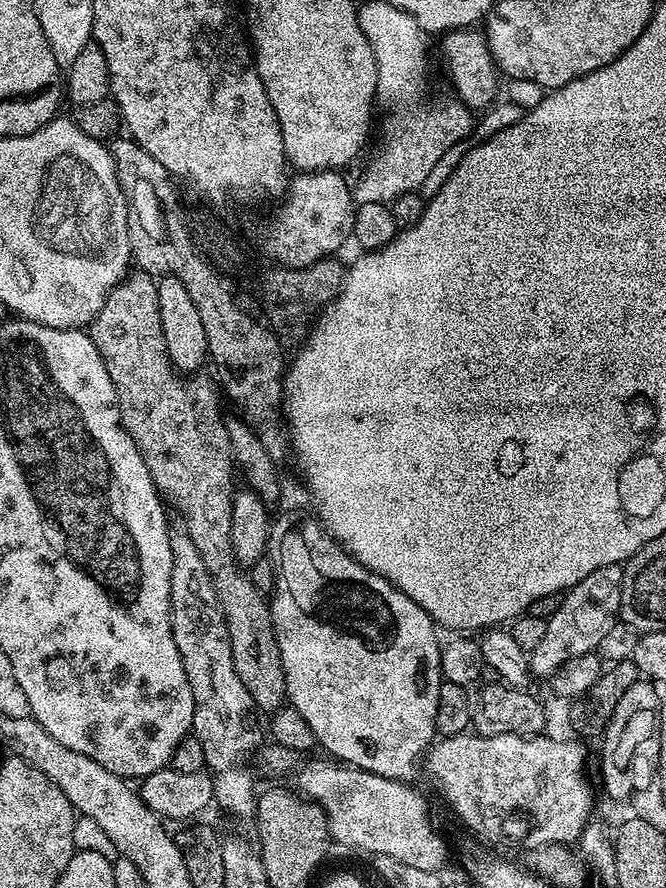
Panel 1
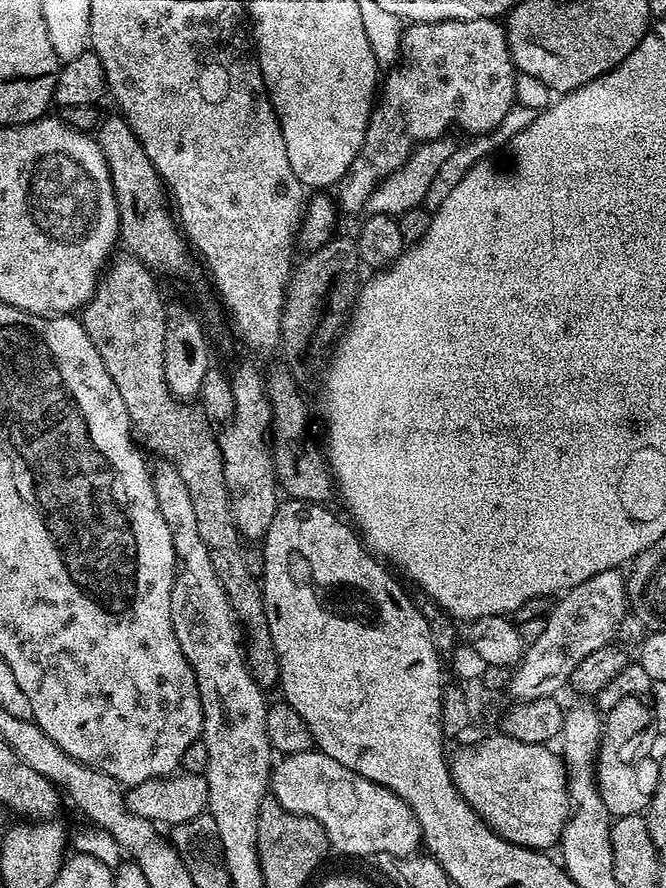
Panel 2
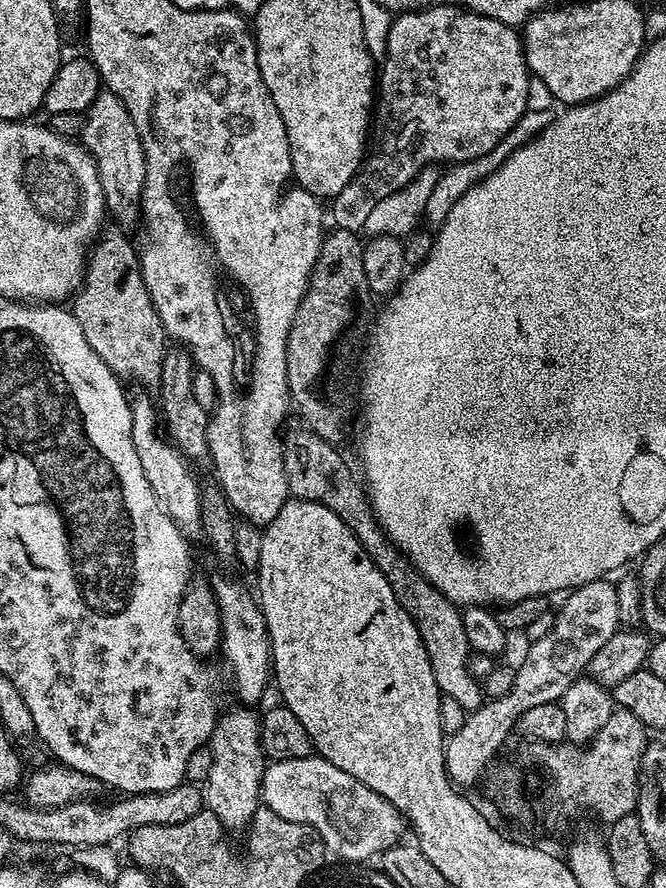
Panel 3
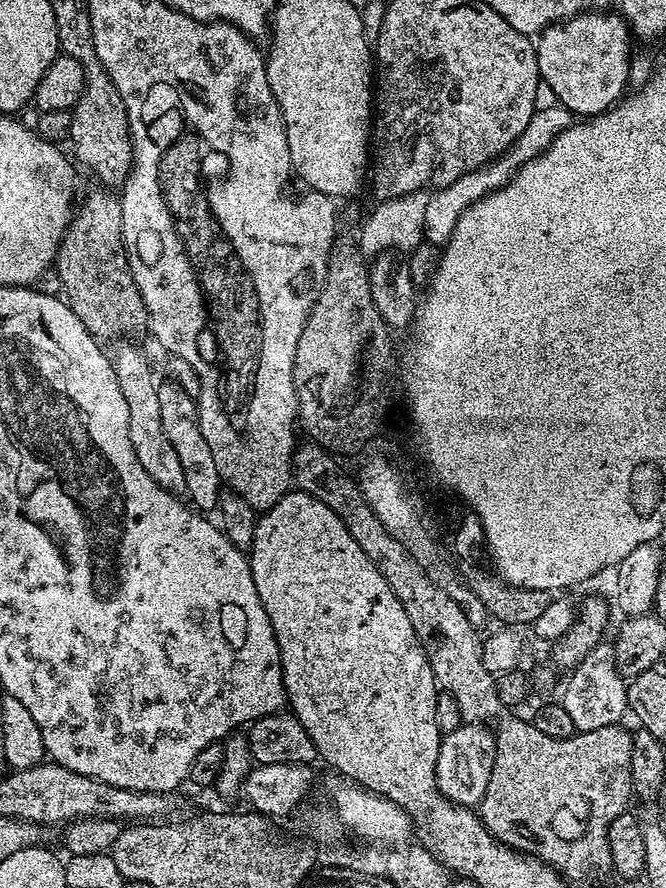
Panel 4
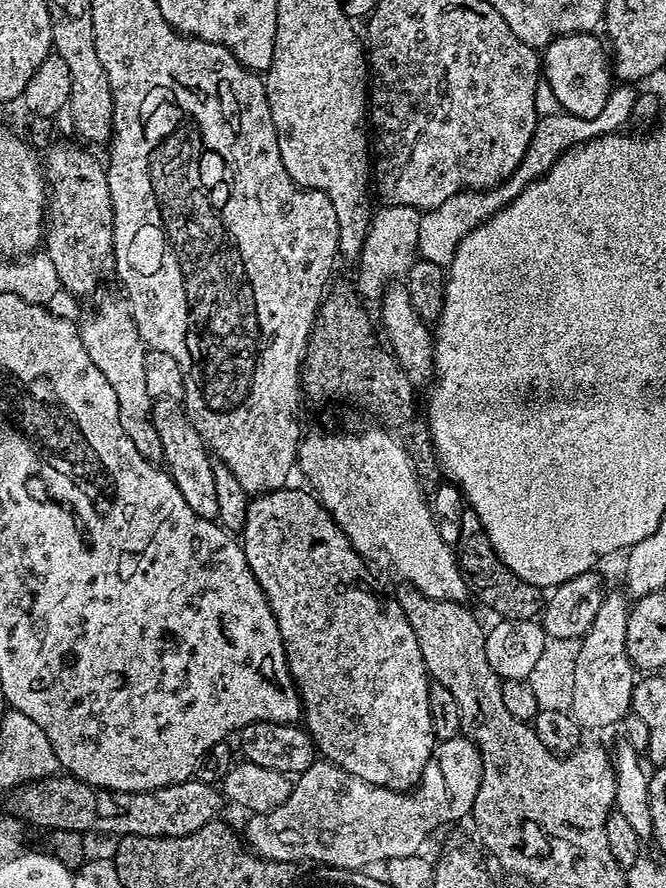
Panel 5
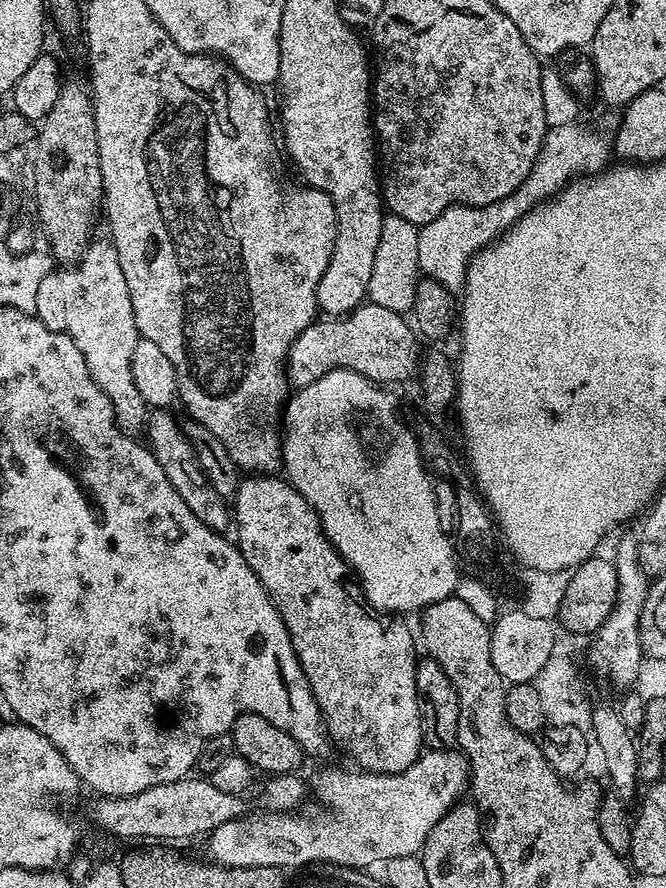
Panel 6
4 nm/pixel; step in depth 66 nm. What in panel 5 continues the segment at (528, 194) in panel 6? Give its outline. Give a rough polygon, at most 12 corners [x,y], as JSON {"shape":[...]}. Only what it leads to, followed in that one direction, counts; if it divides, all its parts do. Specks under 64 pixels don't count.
{"shape":[[620,82],[598,118],[539,117],[516,173],[421,215],[419,255],[445,266],[483,220],[575,144],[621,131],[638,88]]}

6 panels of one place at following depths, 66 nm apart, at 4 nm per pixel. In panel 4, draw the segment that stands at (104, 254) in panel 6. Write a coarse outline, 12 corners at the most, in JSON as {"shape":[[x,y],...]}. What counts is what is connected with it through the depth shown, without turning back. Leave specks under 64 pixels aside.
{"shape":[[132,344],[110,356],[142,470],[184,492],[182,462],[162,430],[158,380]]}

